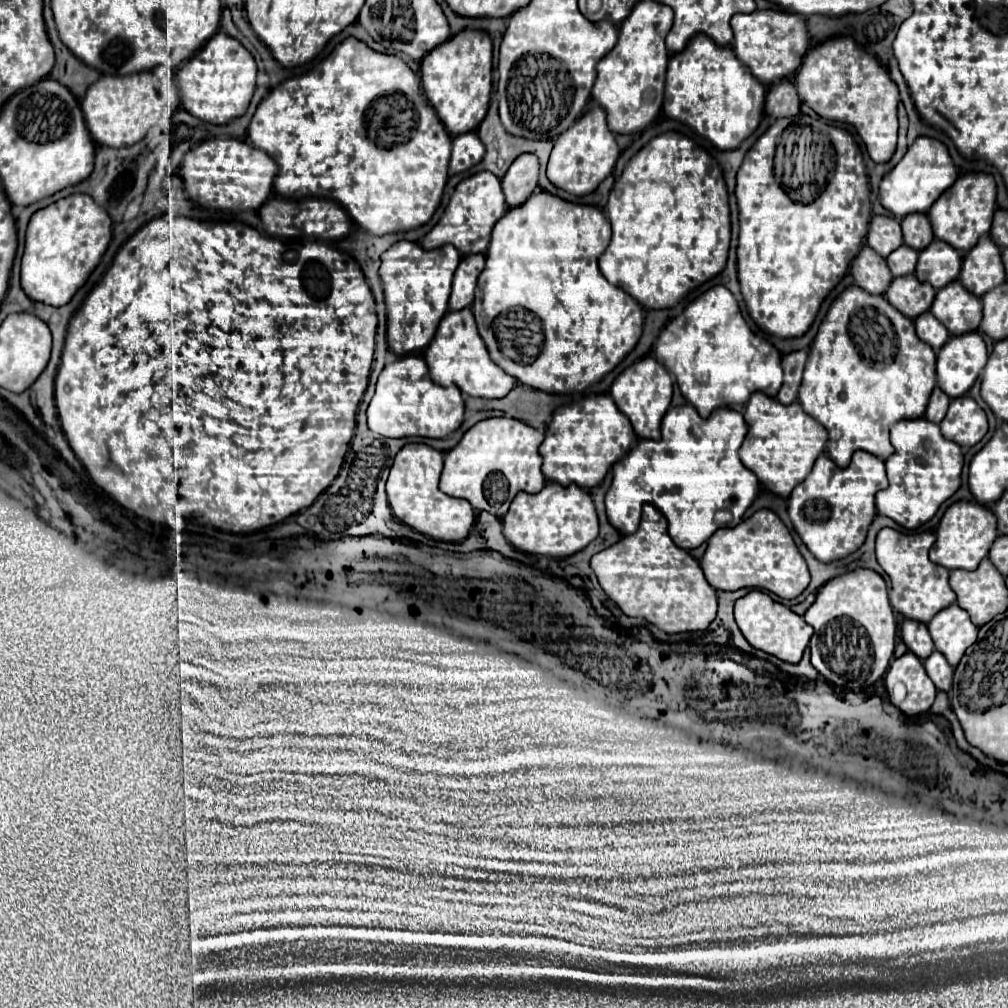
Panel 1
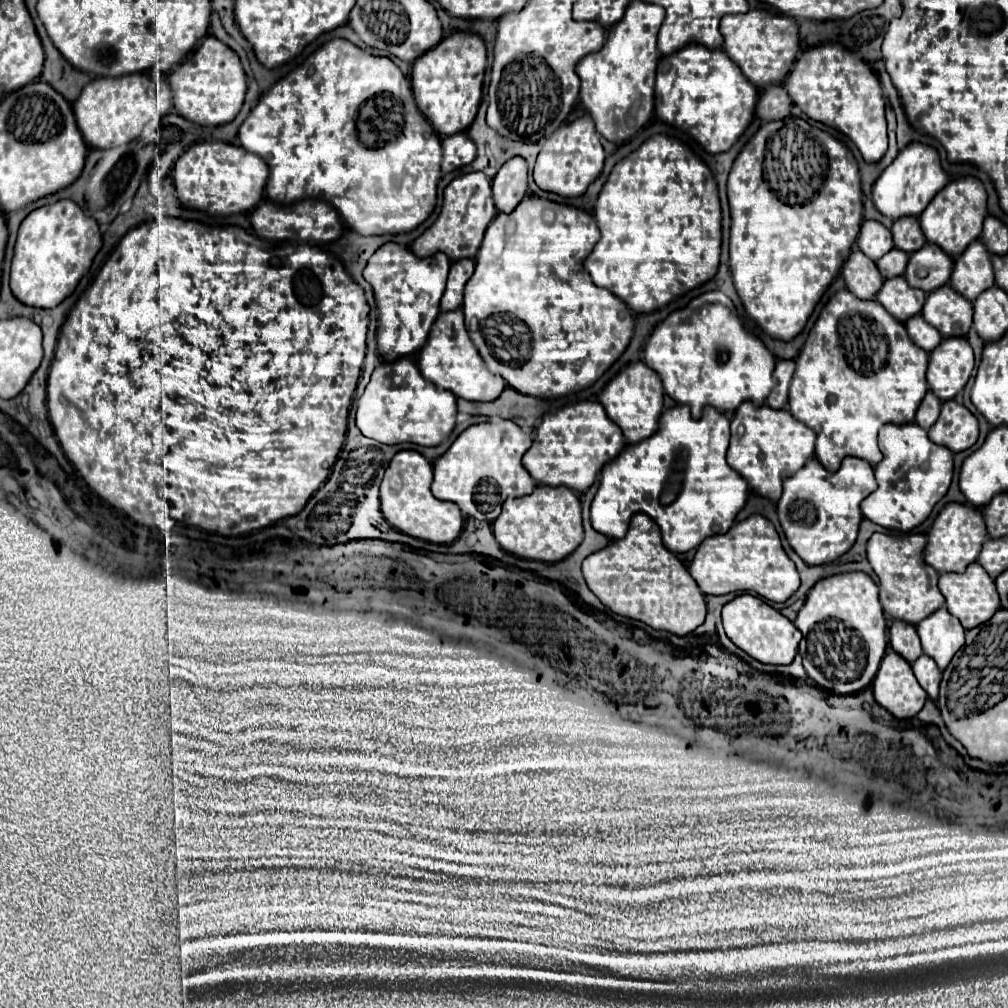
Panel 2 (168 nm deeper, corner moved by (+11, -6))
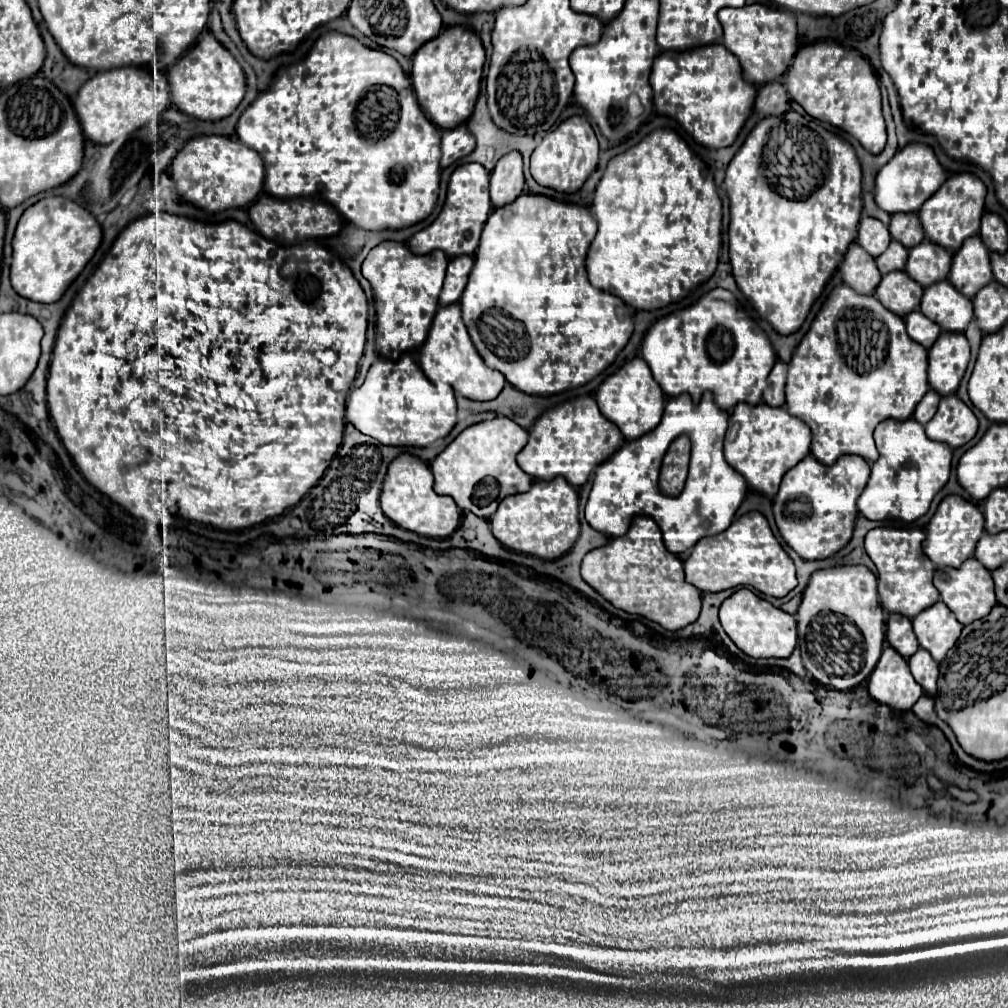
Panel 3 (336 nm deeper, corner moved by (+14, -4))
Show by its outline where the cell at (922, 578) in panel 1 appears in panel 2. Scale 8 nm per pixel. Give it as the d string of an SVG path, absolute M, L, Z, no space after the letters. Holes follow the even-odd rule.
M872 534L868 540L868 562L880 580L880 604L890 618L918 624L932 612L944 606L944 596L938 590L938 572L922 560L926 536L922 534Z

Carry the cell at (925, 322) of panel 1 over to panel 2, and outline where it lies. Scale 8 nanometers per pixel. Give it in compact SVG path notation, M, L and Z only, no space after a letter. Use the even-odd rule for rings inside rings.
M920 314L912 316L908 322L906 322L906 330L912 338L912 342L920 348L924 348L926 352L932 352L932 348L936 348L936 344L940 344L942 340L942 334L932 328Z

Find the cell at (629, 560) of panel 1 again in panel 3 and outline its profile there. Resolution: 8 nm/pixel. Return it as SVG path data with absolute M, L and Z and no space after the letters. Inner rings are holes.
M637 516L627 536L613 538L609 544L587 552L581 576L613 606L645 616L665 630L685 628L699 618L701 592L685 582L681 560L665 548L661 530L649 516Z

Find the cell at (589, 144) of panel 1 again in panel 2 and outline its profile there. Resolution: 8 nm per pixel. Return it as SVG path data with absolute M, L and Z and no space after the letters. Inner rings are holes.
M586 114L566 126L560 126L542 146L536 166L534 182L546 192L556 192L564 198L576 198L586 192L586 188L598 178L604 166L604 148L600 144L600 134L594 128L592 118Z

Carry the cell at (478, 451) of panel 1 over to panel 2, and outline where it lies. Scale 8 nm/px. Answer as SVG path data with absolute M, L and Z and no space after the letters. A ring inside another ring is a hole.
M492 418L490 422L474 424L466 428L434 462L432 494L438 500L458 504L466 516L494 522L500 516L500 506L506 498L526 496L536 488L536 480L522 466L522 456L530 446L532 438L512 420Z

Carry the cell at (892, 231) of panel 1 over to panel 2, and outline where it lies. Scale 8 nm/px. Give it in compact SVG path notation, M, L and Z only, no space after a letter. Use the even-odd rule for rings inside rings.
M864 220L862 222L862 230L860 230L856 244L874 262L880 260L886 252L890 252L894 248L890 230L876 220Z

